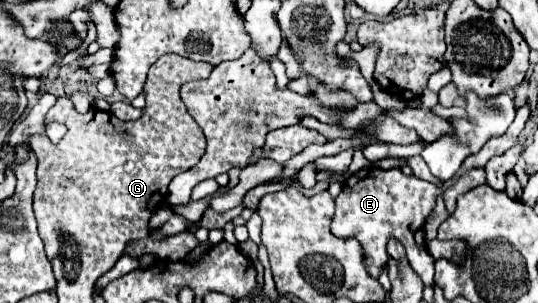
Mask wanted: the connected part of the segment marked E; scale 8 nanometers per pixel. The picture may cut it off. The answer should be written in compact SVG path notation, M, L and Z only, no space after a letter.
M367 168L351 174L343 182L341 194L335 198L335 214L331 222L331 234L337 238L355 238L363 248L363 264L369 276L379 278L385 266L385 250L389 238L399 240L405 247L407 260L419 274L425 286L433 286L433 256L427 252L423 224L435 208L435 198L443 194L441 188L419 180L415 176L405 176L399 168L379 170Z

